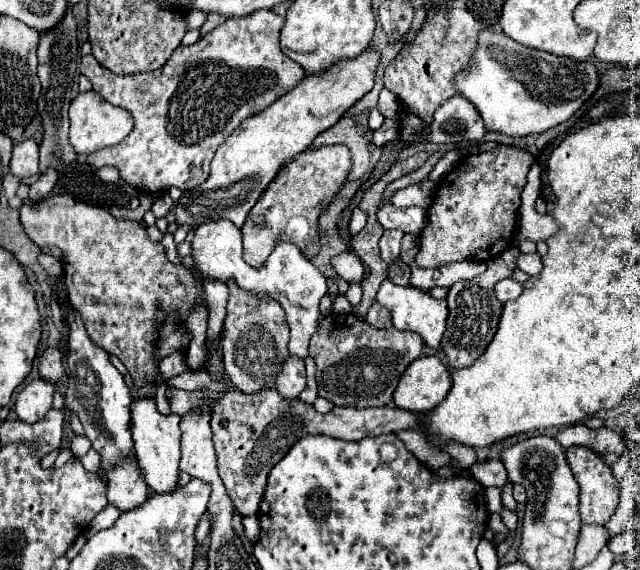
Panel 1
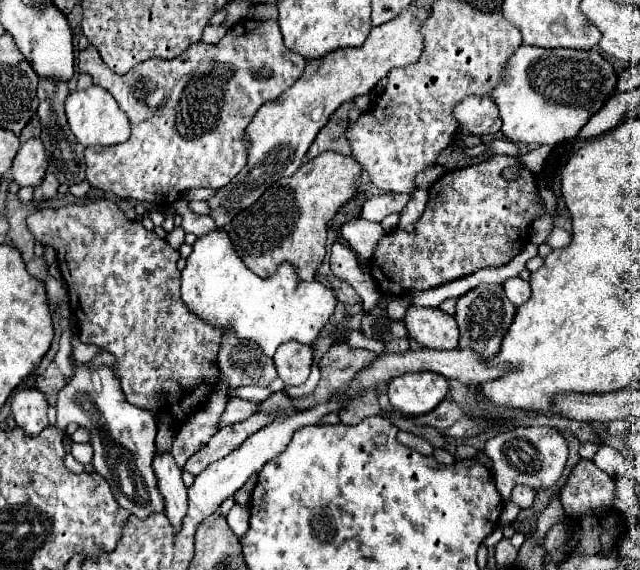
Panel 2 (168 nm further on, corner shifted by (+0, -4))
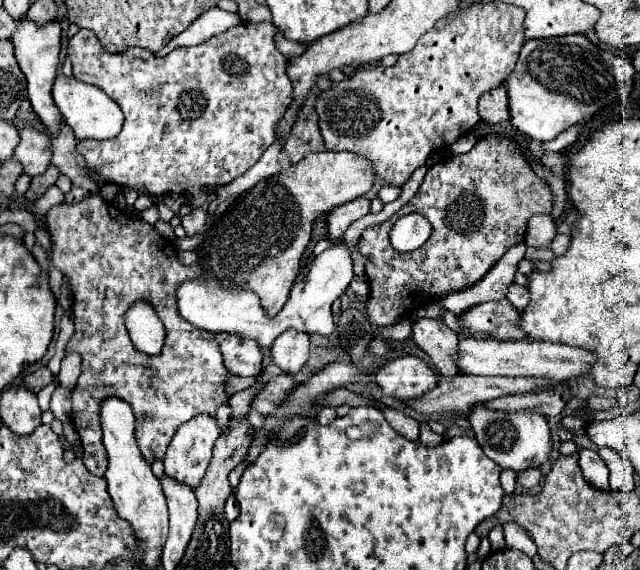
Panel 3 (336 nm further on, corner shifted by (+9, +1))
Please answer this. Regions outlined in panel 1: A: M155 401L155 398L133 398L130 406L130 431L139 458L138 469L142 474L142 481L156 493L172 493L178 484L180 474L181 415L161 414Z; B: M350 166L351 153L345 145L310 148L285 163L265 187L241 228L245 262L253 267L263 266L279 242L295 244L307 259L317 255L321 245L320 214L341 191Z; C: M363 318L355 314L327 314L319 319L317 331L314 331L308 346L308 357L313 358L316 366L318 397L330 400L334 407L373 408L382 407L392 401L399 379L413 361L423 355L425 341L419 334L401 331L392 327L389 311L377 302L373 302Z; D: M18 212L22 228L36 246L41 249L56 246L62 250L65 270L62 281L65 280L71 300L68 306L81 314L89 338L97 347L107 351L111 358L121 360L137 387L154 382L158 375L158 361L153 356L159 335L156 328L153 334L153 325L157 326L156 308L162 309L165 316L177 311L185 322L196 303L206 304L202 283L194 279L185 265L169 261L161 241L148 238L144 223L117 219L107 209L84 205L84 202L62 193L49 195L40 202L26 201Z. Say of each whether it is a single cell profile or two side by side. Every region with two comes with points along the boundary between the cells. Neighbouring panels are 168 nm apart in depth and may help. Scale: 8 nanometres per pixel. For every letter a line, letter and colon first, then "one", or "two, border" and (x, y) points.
A: one
B: one
C: two, border (365, 319), (374, 327), (391, 327)
D: one

